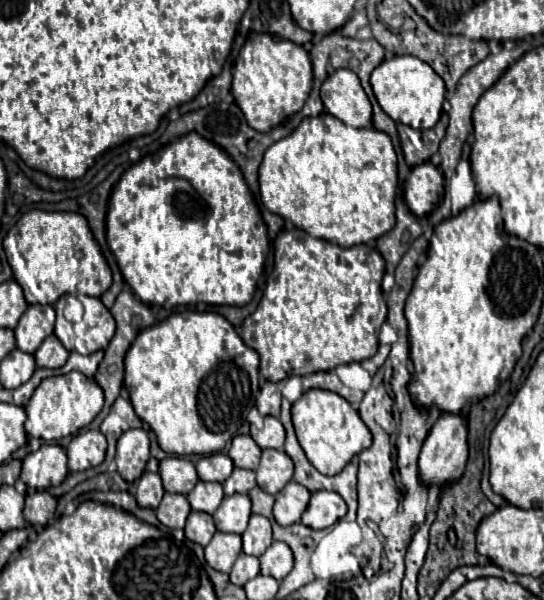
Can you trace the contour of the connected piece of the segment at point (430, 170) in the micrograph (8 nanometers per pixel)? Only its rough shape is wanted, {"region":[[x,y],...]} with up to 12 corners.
{"region":[[425,161],[411,169],[405,203],[417,217],[441,201],[443,175]]}

